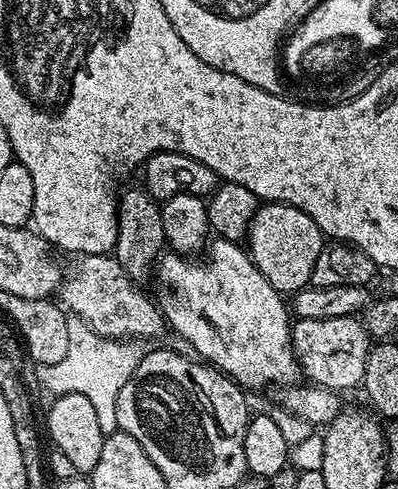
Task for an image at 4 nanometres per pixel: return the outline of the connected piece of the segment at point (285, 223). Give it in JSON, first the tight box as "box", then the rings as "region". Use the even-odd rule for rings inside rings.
{"box":[245,202,324,293],"region":[[[268,202],[260,206],[252,219],[250,232],[245,240],[257,269],[263,274],[265,281],[269,281],[269,285],[273,285],[273,289],[280,293],[302,291],[310,284],[313,265],[317,265],[317,257],[321,257],[324,242],[323,230],[316,225],[313,217],[309,217],[301,209],[290,207],[288,203]]]}

